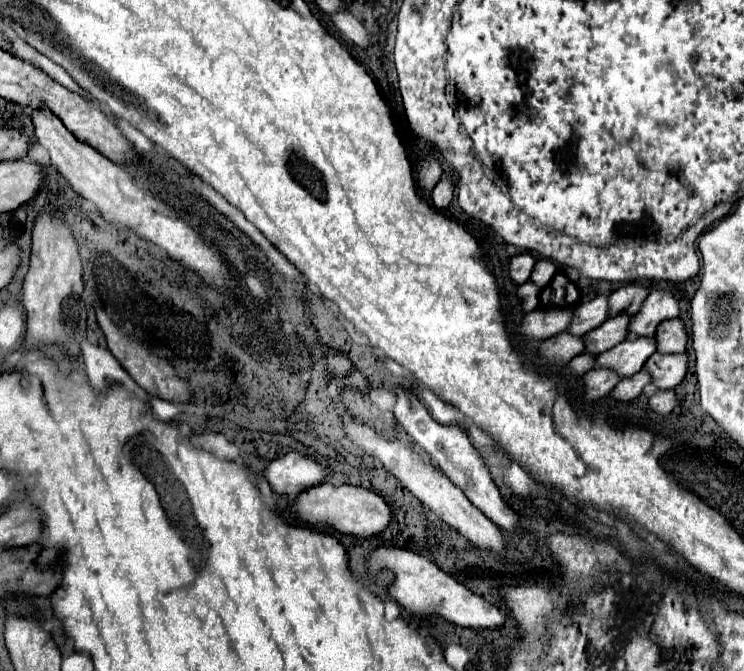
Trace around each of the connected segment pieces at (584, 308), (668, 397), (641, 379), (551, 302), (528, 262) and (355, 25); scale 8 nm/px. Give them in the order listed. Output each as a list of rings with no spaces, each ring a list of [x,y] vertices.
[[[599,294],[587,304],[579,304],[573,320],[569,324],[569,332],[575,336],[585,336],[587,332],[595,330],[609,318],[609,294]]]
[[[657,390],[651,398],[649,398],[649,406],[651,410],[659,412],[659,414],[669,414],[677,404],[677,396],[673,390]]]
[[[643,368],[641,372],[623,378],[623,380],[613,388],[611,396],[613,396],[615,400],[633,400],[633,398],[637,398],[637,396],[643,392],[643,388],[645,388],[647,384],[651,384],[651,374]]]
[[[557,272],[557,276],[541,290],[541,306],[573,306],[577,302],[579,290],[563,272]]]
[[[523,252],[523,254],[517,254],[517,256],[511,258],[509,274],[517,284],[523,284],[523,282],[529,280],[529,276],[533,272],[533,266],[535,266],[535,258],[529,252]]]
[[[345,10],[345,12],[337,12],[331,20],[333,20],[335,26],[339,28],[339,32],[345,34],[347,38],[351,38],[359,48],[363,48],[363,50],[369,48],[371,40],[369,40],[367,30],[365,30],[363,24],[361,24],[355,16],[351,16],[347,10]]]

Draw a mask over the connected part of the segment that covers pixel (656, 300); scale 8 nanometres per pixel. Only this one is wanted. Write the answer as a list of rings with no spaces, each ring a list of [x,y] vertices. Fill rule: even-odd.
[[[655,288],[643,302],[641,312],[631,318],[629,332],[633,336],[655,336],[657,324],[661,324],[661,320],[677,318],[679,314],[681,314],[681,308],[673,292]]]

